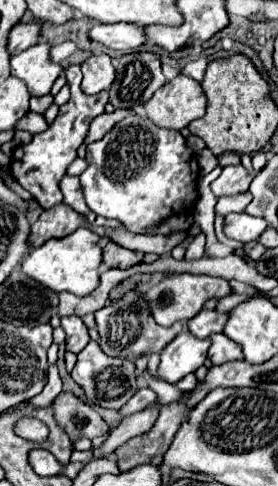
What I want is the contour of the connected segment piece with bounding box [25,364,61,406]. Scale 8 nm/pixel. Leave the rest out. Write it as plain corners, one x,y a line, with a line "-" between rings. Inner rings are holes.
57,364
49,366
49,374
47,374
47,384
41,390
41,394
37,394
33,400
27,400
25,404
33,404
33,406
49,406
53,402
53,398
61,392
61,376
57,370

